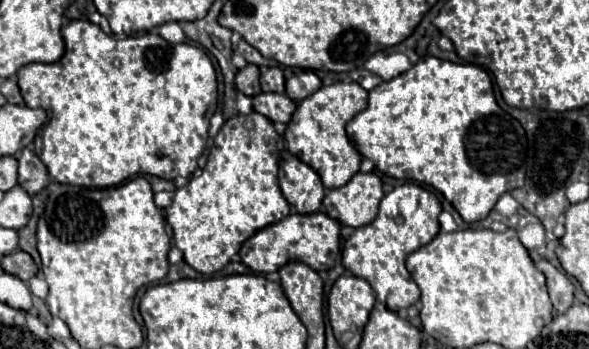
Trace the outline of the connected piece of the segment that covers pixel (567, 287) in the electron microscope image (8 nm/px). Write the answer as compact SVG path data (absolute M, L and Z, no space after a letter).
M545 258L535 260L535 266L545 274L547 278L547 288L549 288L549 296L553 302L553 308L557 312L565 312L571 304L573 304L573 284L567 278L567 274L559 272L551 262L547 262Z

